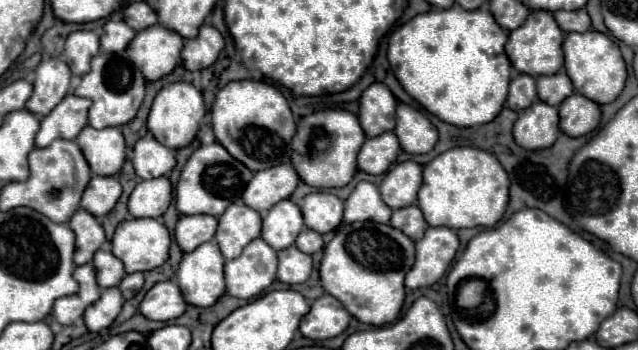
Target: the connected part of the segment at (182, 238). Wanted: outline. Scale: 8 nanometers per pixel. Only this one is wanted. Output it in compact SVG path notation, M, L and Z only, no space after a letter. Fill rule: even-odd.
M207 214L181 216L175 228L175 240L183 252L191 252L199 244L213 240L215 230L217 230L217 218L211 218Z

